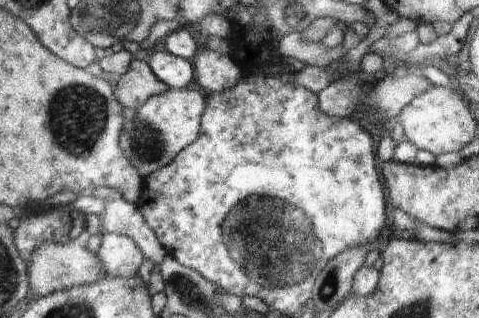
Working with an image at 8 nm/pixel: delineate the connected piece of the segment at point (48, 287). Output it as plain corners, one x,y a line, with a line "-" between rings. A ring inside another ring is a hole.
83,232
70,242
59,245
58,243
42,243
32,255
30,269
30,284
33,292
39,297
47,297
58,291
70,290
75,286
94,284
106,276
105,266
101,254
93,254
87,249
87,234

